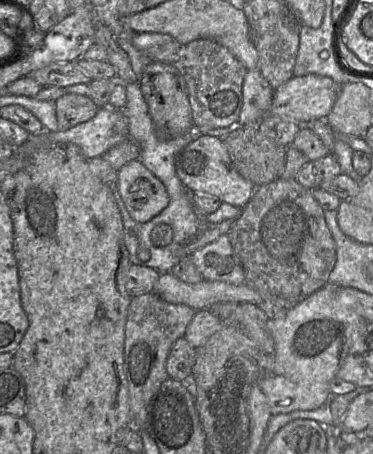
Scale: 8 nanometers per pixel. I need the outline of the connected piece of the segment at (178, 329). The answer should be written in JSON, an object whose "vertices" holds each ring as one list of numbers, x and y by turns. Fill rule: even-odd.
{"vertices":[[154,292,131,298,125,326,125,374,129,394,129,423,135,430,147,431,147,415,153,397,169,377,166,361,176,340,184,336,196,311,184,304,170,303]]}

